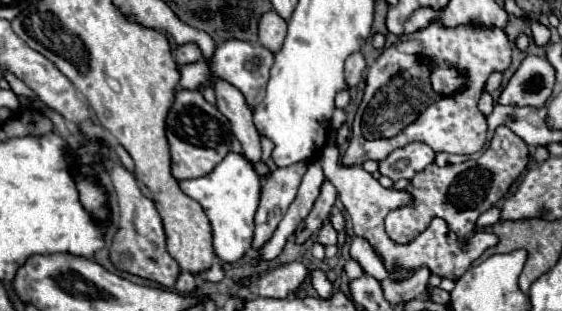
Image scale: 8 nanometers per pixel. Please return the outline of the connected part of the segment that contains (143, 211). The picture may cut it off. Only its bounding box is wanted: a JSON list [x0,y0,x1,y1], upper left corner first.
[104,157,180,287]

